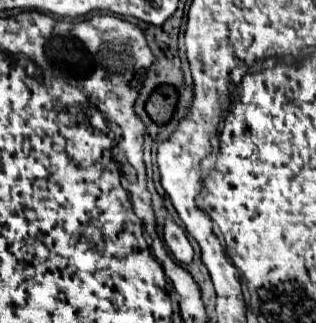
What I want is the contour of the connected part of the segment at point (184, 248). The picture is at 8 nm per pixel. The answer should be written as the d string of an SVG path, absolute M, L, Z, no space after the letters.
M165 219L163 239L165 239L169 251L175 255L175 259L179 259L185 265L189 265L193 261L193 247L191 247L189 239L185 237L185 231L173 219Z

